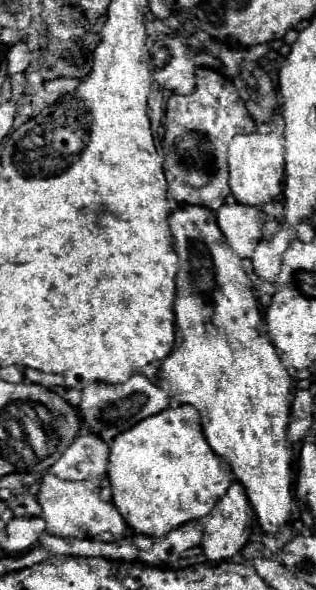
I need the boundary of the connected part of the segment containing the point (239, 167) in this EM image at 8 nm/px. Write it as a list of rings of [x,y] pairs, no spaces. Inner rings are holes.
[[[239,133],[231,137],[227,145],[227,173],[229,187],[235,201],[243,205],[263,205],[279,191],[283,177],[283,155],[281,155],[281,139],[269,133]]]

